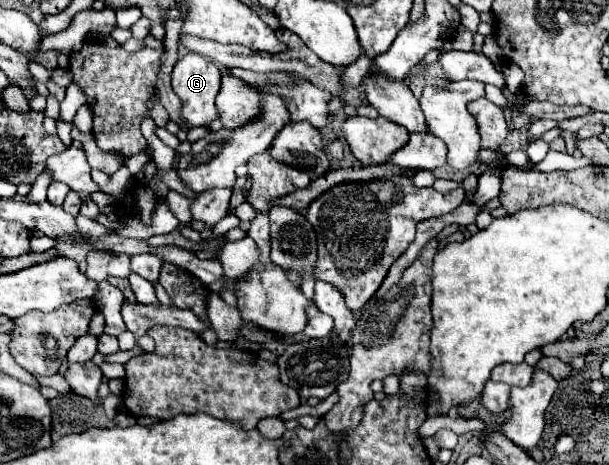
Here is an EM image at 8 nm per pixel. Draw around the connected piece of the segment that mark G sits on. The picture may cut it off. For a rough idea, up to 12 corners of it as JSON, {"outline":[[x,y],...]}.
{"outline":[[188,52],[172,88],[188,128],[218,118],[220,70]]}

